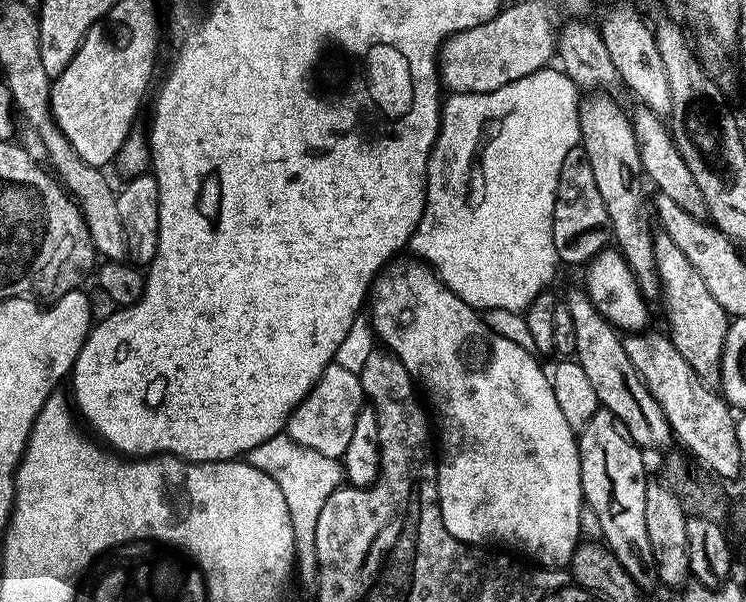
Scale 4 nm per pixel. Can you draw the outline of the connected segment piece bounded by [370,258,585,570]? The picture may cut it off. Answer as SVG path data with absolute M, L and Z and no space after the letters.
M416 258L397 259L389 263L376 277L370 289L370 308L372 304L372 320L370 327L374 333L375 339L380 340L387 351L392 352L400 359L400 364L404 367L405 373L412 376L421 384L422 387L428 388L427 403L432 403L431 411L440 415L440 424L444 429L440 432L440 444L444 449L439 449L438 463L434 468L434 479L436 481L436 494L440 505L440 517L444 527L456 540L462 544L473 546L487 546L489 549L508 550L516 544L532 560L540 561L545 568L563 569L571 562L572 553L578 544L581 543L580 537L580 508L585 507L584 491L580 482L579 466L579 446L577 444L577 433L572 431L566 424L566 420L559 410L558 401L554 398L552 386L549 384L549 373L540 369L540 364L535 360L527 348L516 345L509 338L500 337L492 333L484 324L483 319L478 315L477 309L471 308L462 298L453 294L441 280L438 279L435 272L427 264Z

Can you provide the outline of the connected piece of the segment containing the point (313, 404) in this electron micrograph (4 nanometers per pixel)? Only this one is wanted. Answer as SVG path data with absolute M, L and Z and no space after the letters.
M333 362L320 375L305 400L289 414L286 434L298 444L326 454L326 458L340 460L350 442L350 434L354 434L354 422L365 404L359 375Z

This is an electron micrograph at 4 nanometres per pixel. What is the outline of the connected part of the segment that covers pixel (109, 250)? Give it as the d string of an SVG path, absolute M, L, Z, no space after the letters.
M58 142L56 146L44 144L46 160L56 167L55 175L59 183L66 189L67 195L71 197L80 215L84 219L84 226L89 241L92 242L95 250L105 261L123 261L124 252L129 251L128 239L124 234L124 227L118 218L116 206L116 192L108 185L108 180L101 169L91 168L86 162L78 158L75 150L68 142Z

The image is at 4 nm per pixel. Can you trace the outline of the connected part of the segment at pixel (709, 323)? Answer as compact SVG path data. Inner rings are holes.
M669 247L667 251L668 256L660 254L656 257L656 279L659 295L664 295L664 316L668 319L667 331L672 345L701 378L715 377L720 370L730 317L711 297L710 291L706 290L698 270L690 266L690 258L683 256L674 247Z

